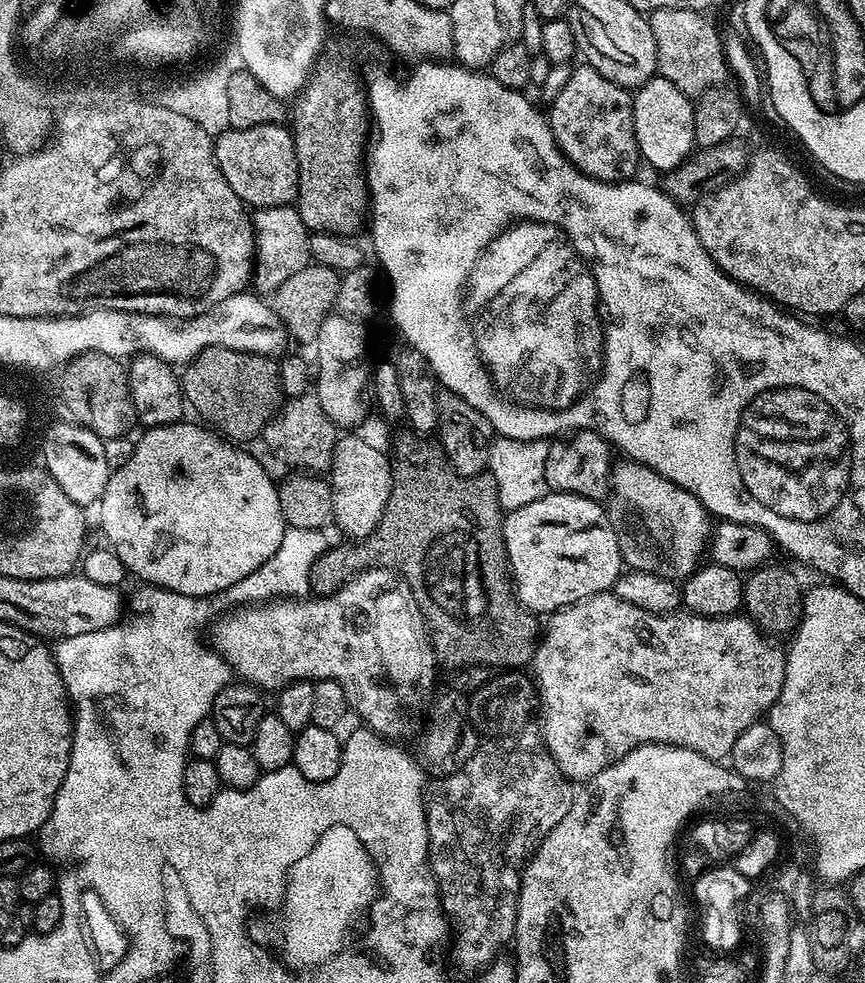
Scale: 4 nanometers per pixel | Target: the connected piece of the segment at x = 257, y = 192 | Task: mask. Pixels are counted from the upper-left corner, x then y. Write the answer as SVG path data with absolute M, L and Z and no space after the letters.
M263 124L253 128L228 128L214 140L216 164L222 170L230 190L253 209L283 208L295 201L300 191L300 171L292 133L279 124Z

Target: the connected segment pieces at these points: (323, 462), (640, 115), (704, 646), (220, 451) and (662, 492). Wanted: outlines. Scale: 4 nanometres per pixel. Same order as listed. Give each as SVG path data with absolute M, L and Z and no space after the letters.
M312 394L289 399L264 427L262 433L262 440L286 463L292 464L288 466L308 474L324 474L329 471L337 439L337 425L333 424Z
M659 74L639 85L632 102L634 130L640 154L645 165L657 168L660 174L678 168L689 156L693 155L696 135L694 122L696 113L693 101L678 86L674 86Z
M609 590L606 592L599 592L597 596L591 596L585 600L579 600L573 604L566 605L565 608L559 608L556 612L551 613L547 617L548 629L543 629L542 635L539 637L536 645L536 655L534 657L535 669L535 683L538 685L538 692L540 688L540 700L544 703L544 720L542 719L542 744L546 749L550 759L560 768L560 776L567 778L573 782L587 782L596 779L598 773L606 770L606 766L610 766L614 762L618 762L630 750L634 750L639 744L673 744L675 748L689 748L698 754L702 754L708 760L723 761L725 758L731 757L732 747L734 742L738 742L738 738L742 735L742 730L746 730L751 724L757 723L767 713L768 709L772 707L774 701L778 698L778 694L782 690L782 682L784 681L784 662L786 659L786 652L783 647L779 648L771 639L766 638L765 633L761 632L747 615L737 614L735 616L695 616L693 612L687 610L677 610L667 614L658 612L647 612L638 606L630 606L630 602L622 602L622 598L618 598L615 591Z
M177 422L167 424L164 428L150 428L143 434L141 440L135 441L136 449L126 462L126 466L115 469L109 475L108 485L104 491L104 499L98 505L100 511L100 524L104 527L104 536L113 552L122 558L122 562L128 567L133 577L137 576L140 582L157 588L167 588L169 592L177 592L183 596L199 596L201 598L216 598L223 594L227 588L234 586L234 582L242 582L246 574L254 574L266 558L278 550L286 531L284 515L278 502L277 481L268 477L268 472L248 452L243 452L243 447L233 446L227 439L221 438L215 431L201 426L199 423L188 424L189 422Z
M627 458L621 461L621 464L619 461L612 465L612 482L606 497L606 511L614 526L614 534L618 538L621 561L629 569L638 572L649 572L677 582L683 581L696 571L701 563L700 555L703 552L705 555L706 541L714 527L708 509L702 506L702 502L693 492L679 488L653 468L637 464L636 461Z

